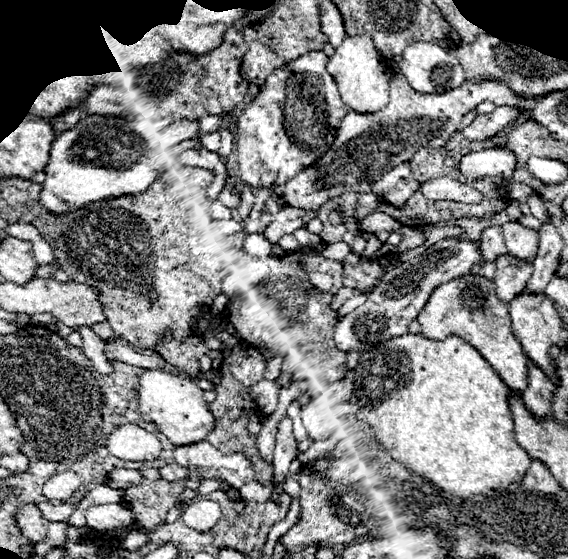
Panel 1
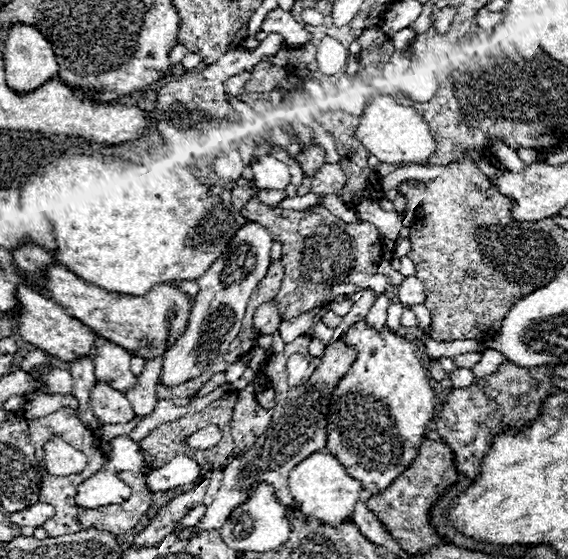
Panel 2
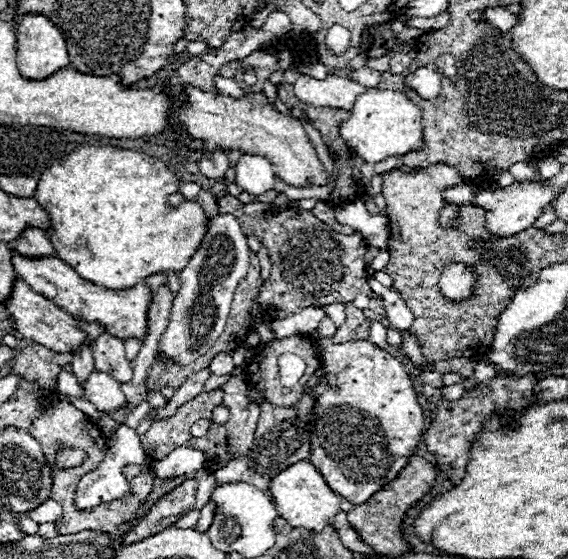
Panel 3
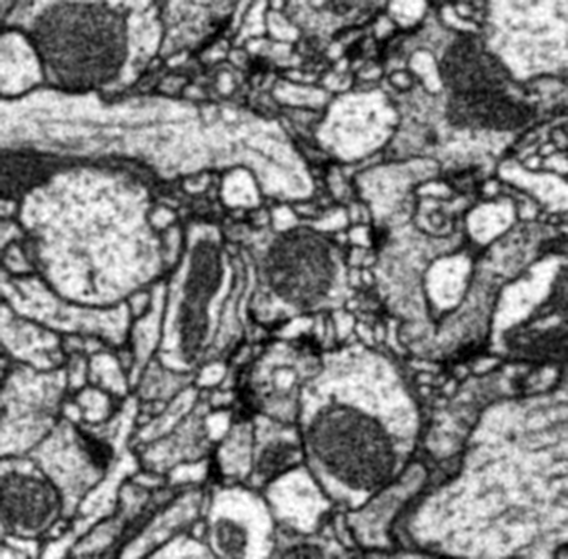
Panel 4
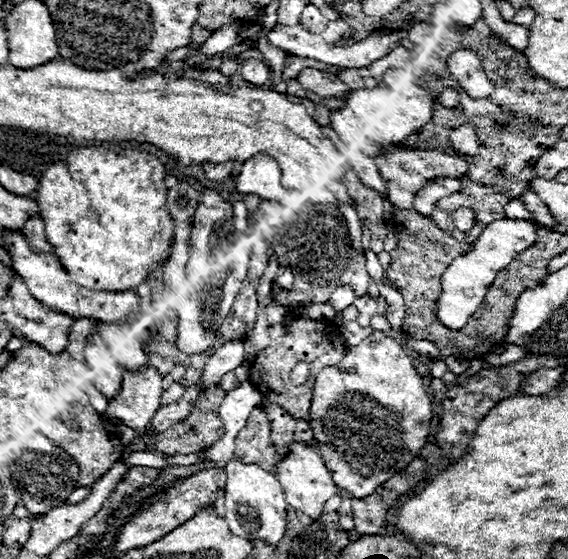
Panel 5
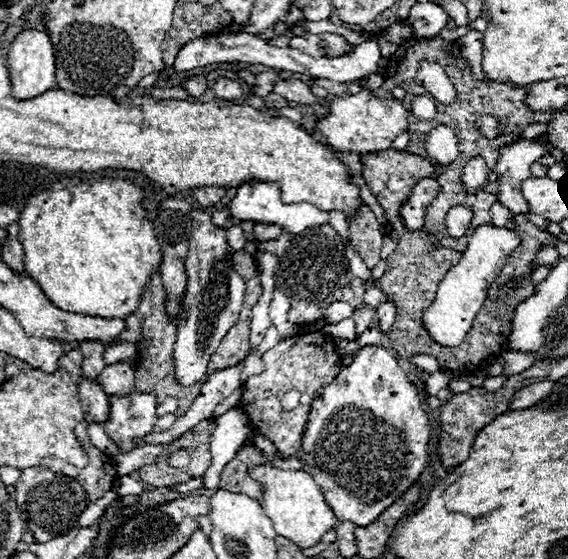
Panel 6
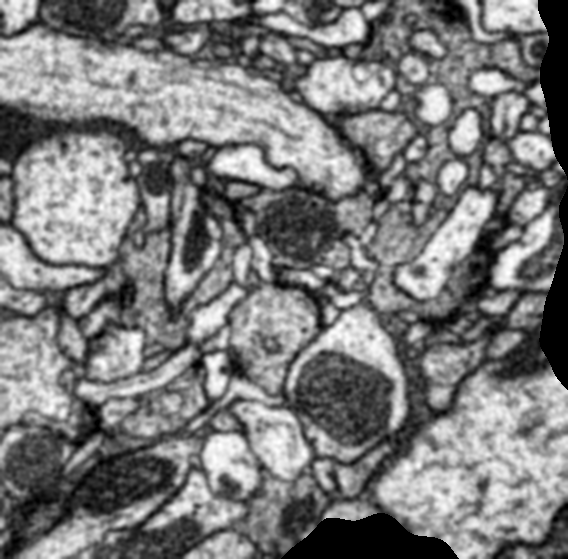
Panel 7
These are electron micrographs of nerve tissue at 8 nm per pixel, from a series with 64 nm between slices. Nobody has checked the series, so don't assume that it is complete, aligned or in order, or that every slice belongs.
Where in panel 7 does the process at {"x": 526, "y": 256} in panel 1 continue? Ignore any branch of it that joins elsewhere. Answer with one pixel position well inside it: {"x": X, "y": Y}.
{"x": 72, "y": 342}

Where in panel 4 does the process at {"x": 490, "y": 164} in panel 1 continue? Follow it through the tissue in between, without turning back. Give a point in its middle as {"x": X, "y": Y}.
{"x": 182, "y": 474}

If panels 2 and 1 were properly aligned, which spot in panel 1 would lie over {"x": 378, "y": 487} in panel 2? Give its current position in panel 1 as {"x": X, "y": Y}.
{"x": 318, "y": 58}

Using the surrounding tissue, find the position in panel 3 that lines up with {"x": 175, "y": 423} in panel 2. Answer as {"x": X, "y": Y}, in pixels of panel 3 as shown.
{"x": 171, "y": 416}

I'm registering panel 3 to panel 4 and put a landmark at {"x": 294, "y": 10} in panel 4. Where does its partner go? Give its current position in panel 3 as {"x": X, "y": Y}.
{"x": 321, "y": 2}

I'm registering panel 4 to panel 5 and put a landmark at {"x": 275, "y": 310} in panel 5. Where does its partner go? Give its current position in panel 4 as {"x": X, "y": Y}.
{"x": 258, "y": 325}

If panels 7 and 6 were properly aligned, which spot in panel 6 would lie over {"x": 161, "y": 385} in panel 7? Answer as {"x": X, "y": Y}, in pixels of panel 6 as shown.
{"x": 171, "y": 440}

